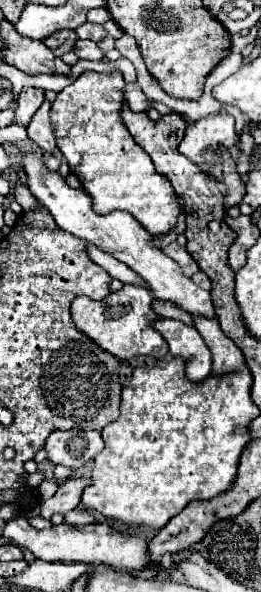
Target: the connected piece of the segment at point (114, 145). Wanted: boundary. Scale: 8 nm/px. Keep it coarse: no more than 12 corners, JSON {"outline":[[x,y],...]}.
{"outline":[[122,73],[52,103],[58,149],[96,213],[166,235],[180,203],[120,119]]}

